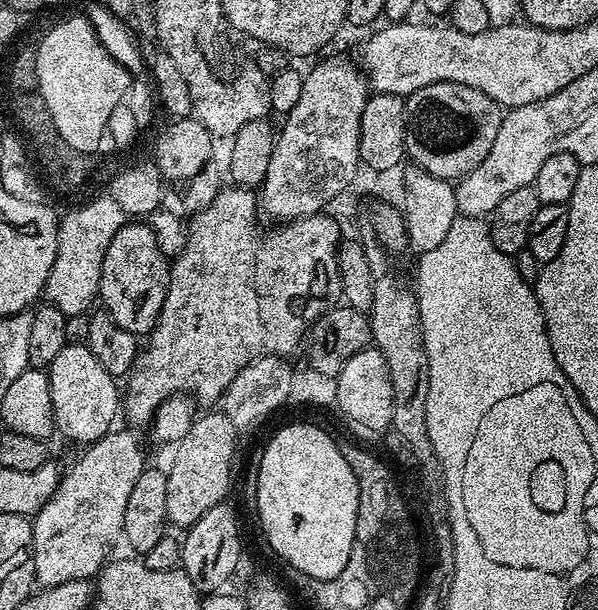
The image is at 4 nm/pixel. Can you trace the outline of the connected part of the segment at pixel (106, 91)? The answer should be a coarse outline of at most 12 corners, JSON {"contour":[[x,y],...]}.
{"contour":[[69,18],[38,41],[39,92],[59,136],[101,146],[130,93],[102,35]]}

